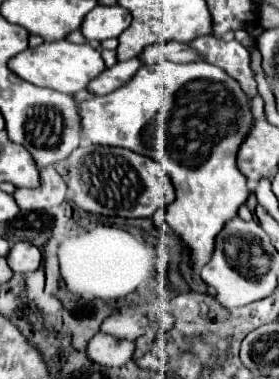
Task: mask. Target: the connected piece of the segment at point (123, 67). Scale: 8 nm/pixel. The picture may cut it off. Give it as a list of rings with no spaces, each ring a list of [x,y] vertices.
[[[131,58],[131,60],[127,60],[127,62],[117,62],[115,66],[103,70],[97,78],[93,78],[93,80],[87,84],[87,90],[89,90],[93,96],[109,94],[109,92],[117,90],[119,86],[123,86],[123,84],[137,72],[139,66],[141,66],[139,58]]]

